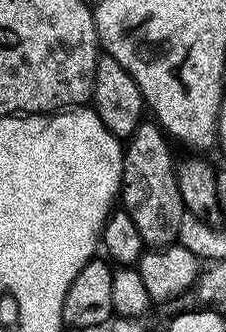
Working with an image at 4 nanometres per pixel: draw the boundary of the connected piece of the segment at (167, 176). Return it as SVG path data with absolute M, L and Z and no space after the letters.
M144 121L126 140L123 149L121 207L133 217L133 225L137 225L144 244L151 249L170 247L176 242L184 213L181 189L175 176L177 163L174 158L171 160L170 146L168 136L158 123Z

